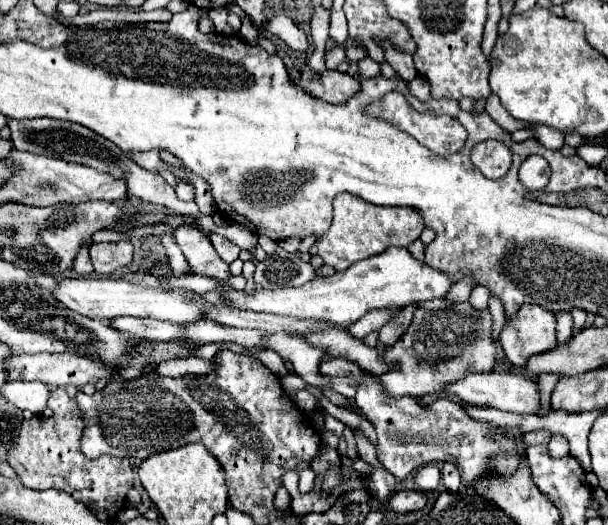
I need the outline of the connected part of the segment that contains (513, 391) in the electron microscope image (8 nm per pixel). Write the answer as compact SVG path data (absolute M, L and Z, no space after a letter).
M468 374L460 382L448 386L448 392L454 392L464 404L472 406L492 406L498 410L514 412L514 414L538 414L540 412L540 388L538 382L524 374Z

